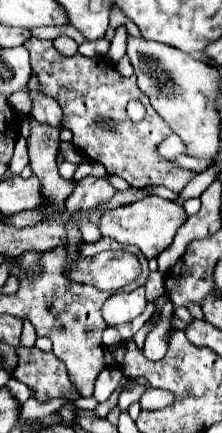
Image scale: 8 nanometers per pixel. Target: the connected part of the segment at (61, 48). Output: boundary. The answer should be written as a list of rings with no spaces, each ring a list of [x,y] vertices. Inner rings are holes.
[[[65,35],[59,36],[53,41],[53,45],[55,45],[55,49],[62,55],[67,57],[71,57],[78,52],[78,45],[71,39]]]

